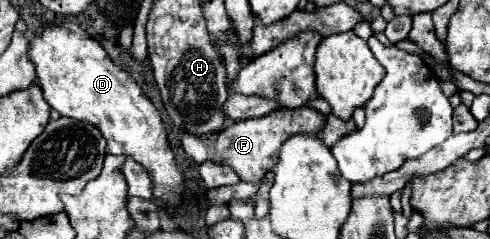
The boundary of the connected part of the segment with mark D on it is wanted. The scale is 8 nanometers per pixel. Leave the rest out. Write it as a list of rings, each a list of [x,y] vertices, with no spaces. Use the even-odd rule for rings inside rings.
[[[58,22],[42,28],[42,32],[30,40],[28,56],[36,64],[38,84],[50,108],[60,116],[96,124],[108,142],[108,152],[132,156],[138,164],[150,170],[156,184],[154,198],[164,200],[168,206],[180,202],[184,178],[168,148],[160,112],[132,76],[118,68],[96,40],[92,40],[78,24],[70,24],[68,30],[66,24]]]

